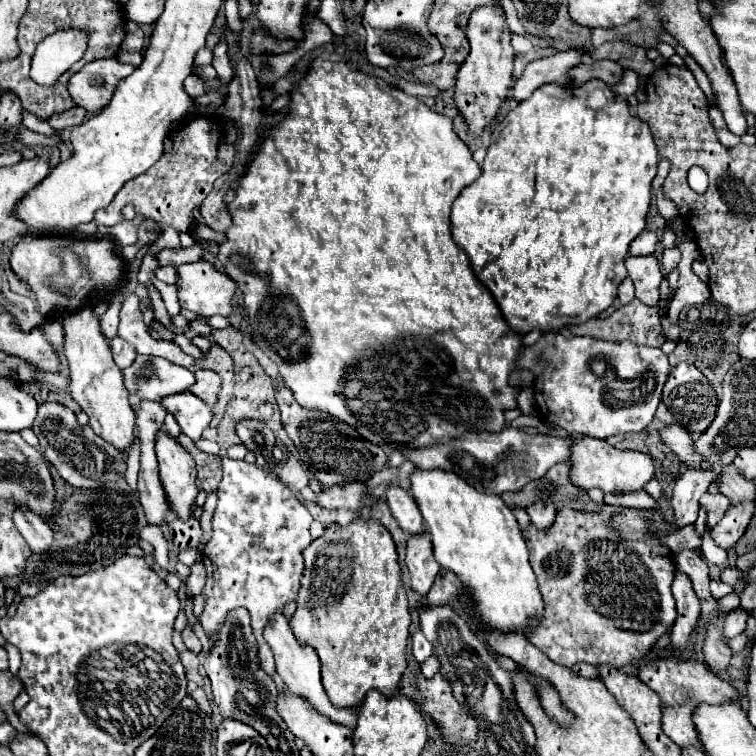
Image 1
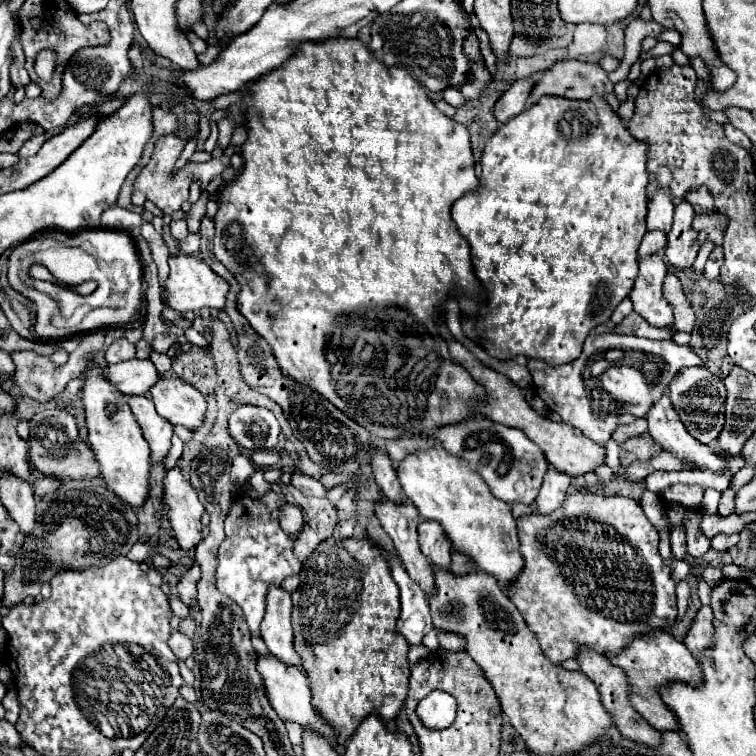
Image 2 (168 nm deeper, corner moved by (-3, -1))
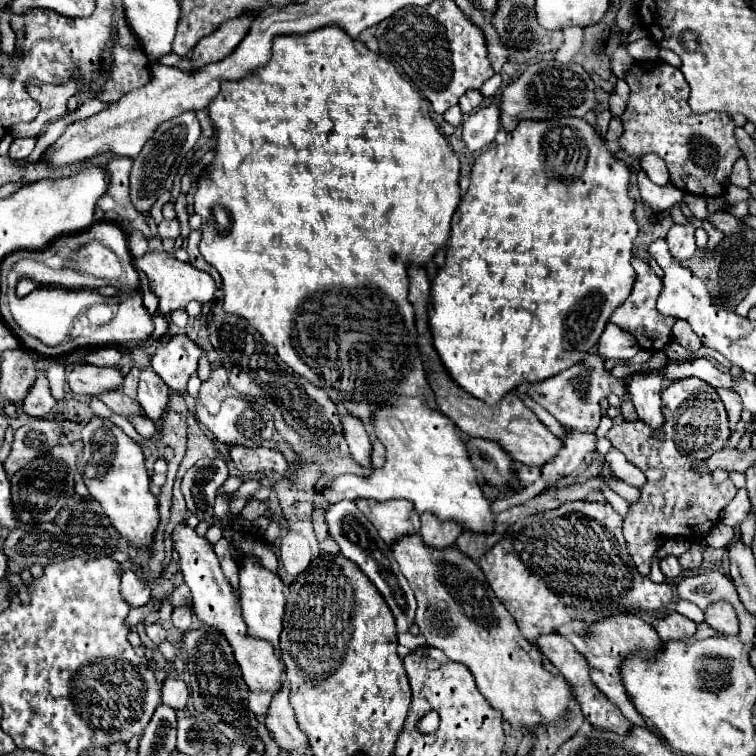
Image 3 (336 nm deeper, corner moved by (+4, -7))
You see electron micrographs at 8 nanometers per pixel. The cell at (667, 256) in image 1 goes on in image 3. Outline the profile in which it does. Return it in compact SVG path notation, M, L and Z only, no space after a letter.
M691 223L687 225L673 225L665 237L667 245L669 245L669 251L671 255L677 259L677 261L687 261L693 257L693 253L697 251L697 245L695 245L695 227Z

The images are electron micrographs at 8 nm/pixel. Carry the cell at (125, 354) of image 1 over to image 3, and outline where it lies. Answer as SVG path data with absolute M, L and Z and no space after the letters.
M95 347L87 355L83 355L85 363L99 365L99 367L113 367L121 359L121 349L119 347Z

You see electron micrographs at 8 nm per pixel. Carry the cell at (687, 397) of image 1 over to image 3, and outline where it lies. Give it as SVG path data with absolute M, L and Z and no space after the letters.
M697 377L679 379L663 391L663 415L665 441L650 441L656 433L640 419L615 424L605 435L611 445L623 451L627 461L639 467L647 477L647 483L639 489L639 501L629 503L629 511L623 519L629 555L633 557L637 571L645 577L649 575L653 555L663 541L683 537L689 543L701 543L719 521L723 507L737 493L737 487L729 479L725 483L715 483L711 473L695 473L697 463L721 451L731 435L727 413L717 391Z

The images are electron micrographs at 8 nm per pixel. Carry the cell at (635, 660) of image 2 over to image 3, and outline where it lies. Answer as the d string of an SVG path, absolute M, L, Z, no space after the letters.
M611 615L609 619L601 619L601 623L591 623L591 625L585 625L585 623L567 623L565 627L559 627L557 629L559 635L563 635L565 639L569 639L575 649L587 659L587 665L589 665L589 675L591 675L591 681L595 683L595 687L607 695L607 699L611 703L615 703L621 713L633 723L633 725L645 725L645 719L637 713L637 709L633 707L633 703L629 701L627 693L625 693L625 687L621 683L621 673L619 673L619 667L621 667L621 659L623 655L631 653L631 651L643 651L643 653L655 653L655 651L661 651L661 639L657 635L657 631L647 623L643 621L641 617L637 615Z

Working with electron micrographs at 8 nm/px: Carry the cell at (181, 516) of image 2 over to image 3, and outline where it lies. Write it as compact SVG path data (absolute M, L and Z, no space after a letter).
M185 523L175 527L173 541L175 541L175 549L179 553L179 565L181 565L183 579L191 589L195 615L199 617L199 621L203 625L209 625L209 627L213 627L225 635L225 639L233 647L233 655L237 657L237 663L241 667L241 675L243 675L243 681L247 683L247 687L251 691L267 691L267 693L275 695L281 687L283 665L275 657L271 643L265 643L263 639L253 639L247 633L247 627L245 627L241 611L239 611L239 597L233 591L227 577L223 575L221 565L219 565L219 557L215 555L211 543L205 537L197 535Z

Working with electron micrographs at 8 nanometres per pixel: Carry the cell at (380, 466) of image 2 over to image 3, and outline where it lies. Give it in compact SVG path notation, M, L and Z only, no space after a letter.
M343 413L341 415L341 433L343 433L355 461L359 465L363 465L367 471L371 471L371 441L369 441L369 433L367 433L363 421L351 413Z

